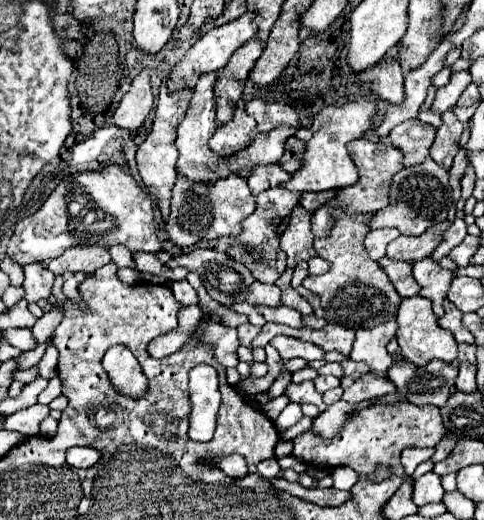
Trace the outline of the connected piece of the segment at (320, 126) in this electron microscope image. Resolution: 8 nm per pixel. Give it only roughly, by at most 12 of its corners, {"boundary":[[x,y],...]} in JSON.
{"boundary":[[375,102],[325,106],[313,116],[301,168],[281,186],[335,190],[359,178],[347,142]]}

